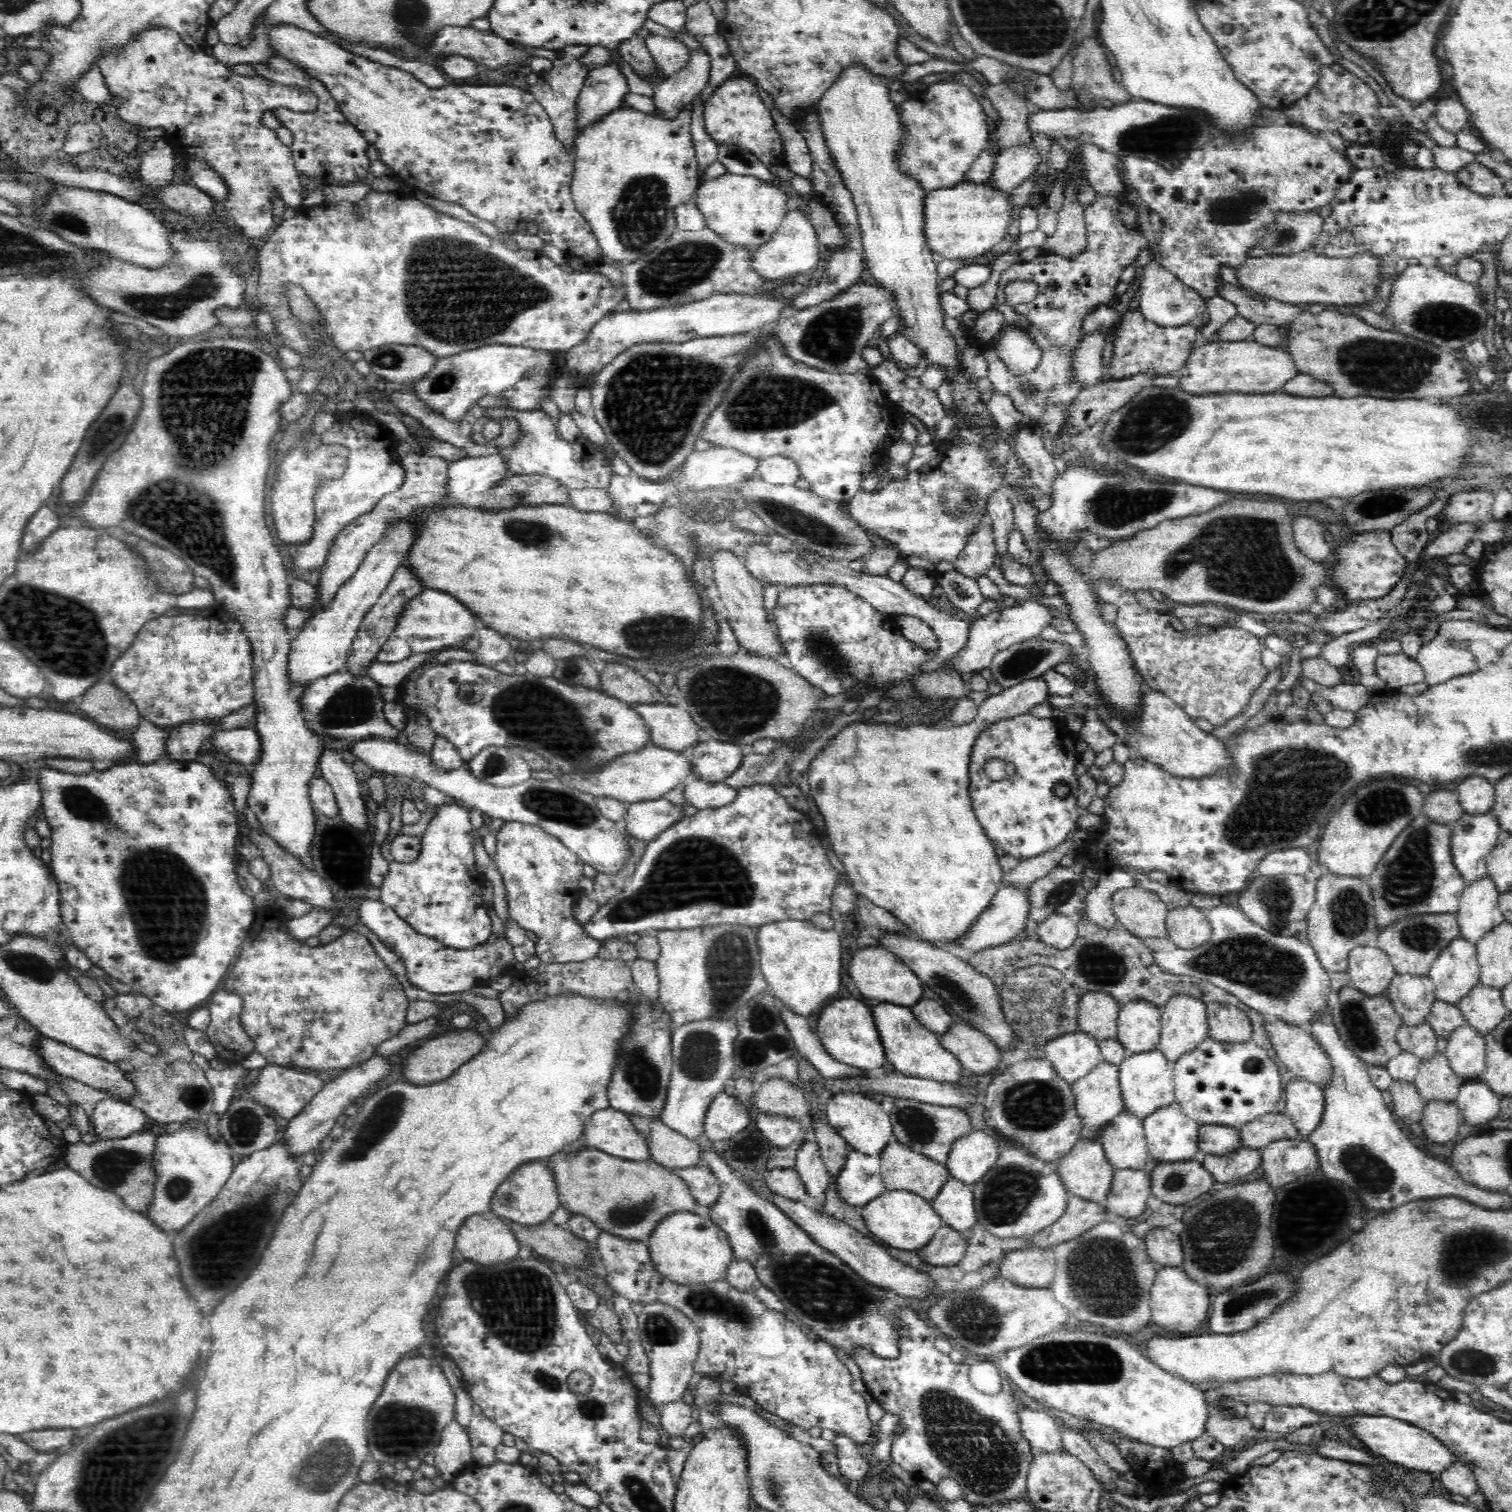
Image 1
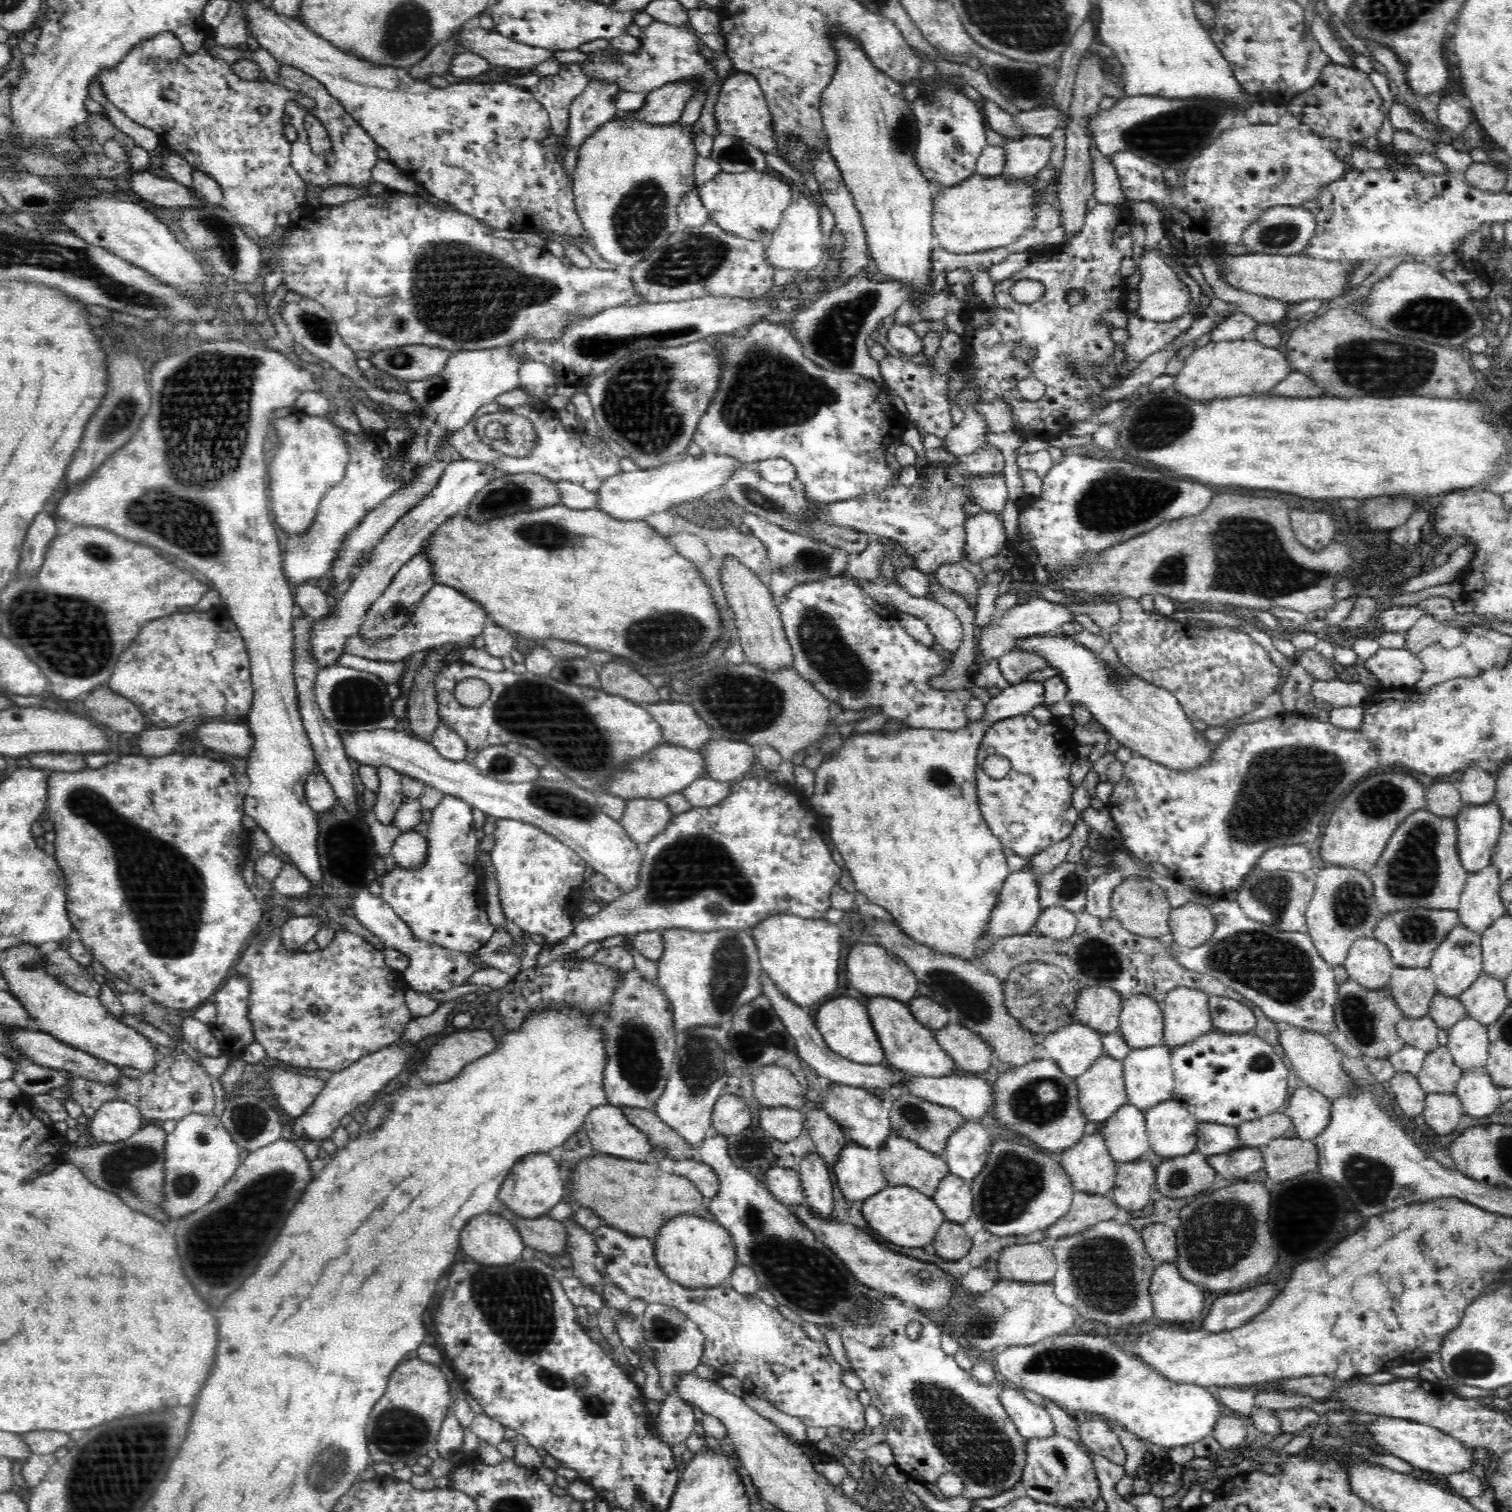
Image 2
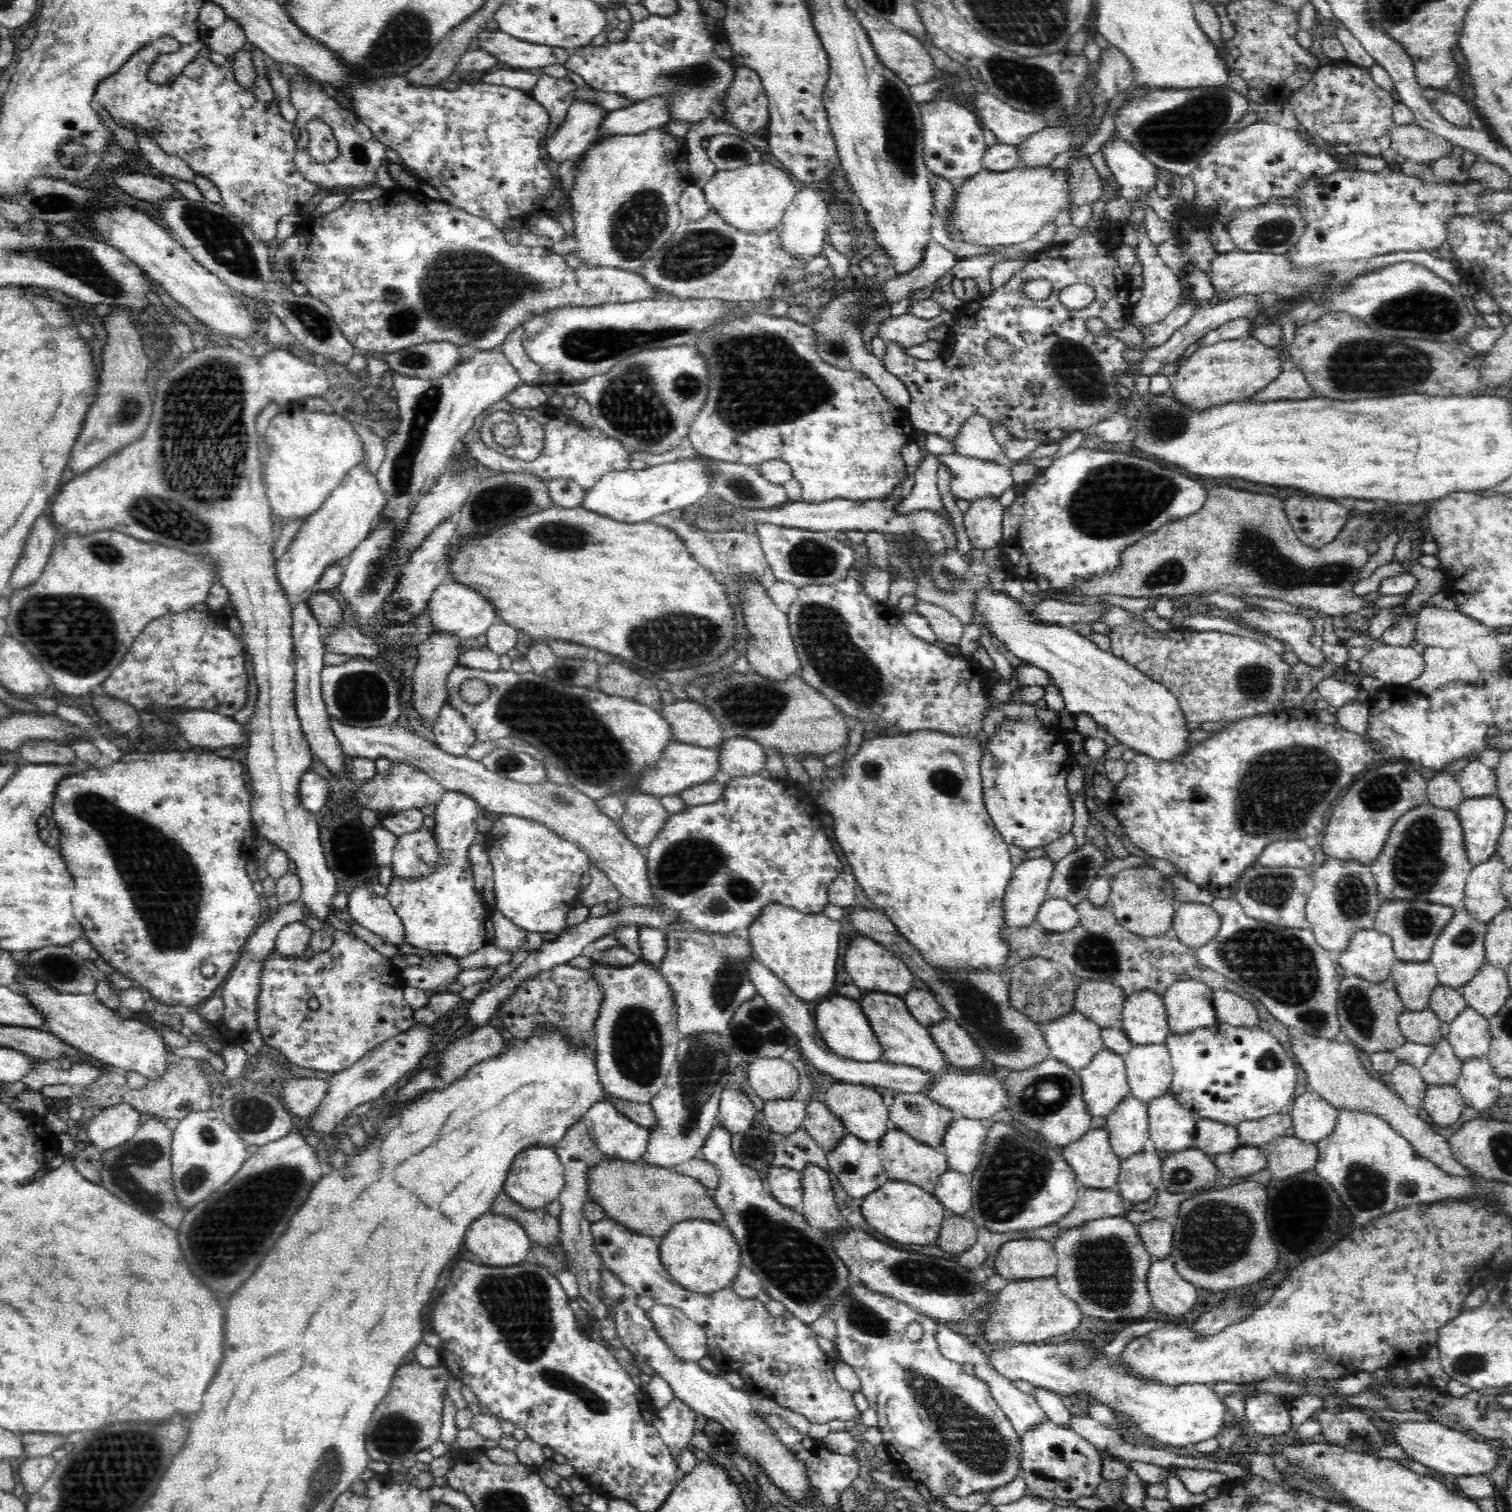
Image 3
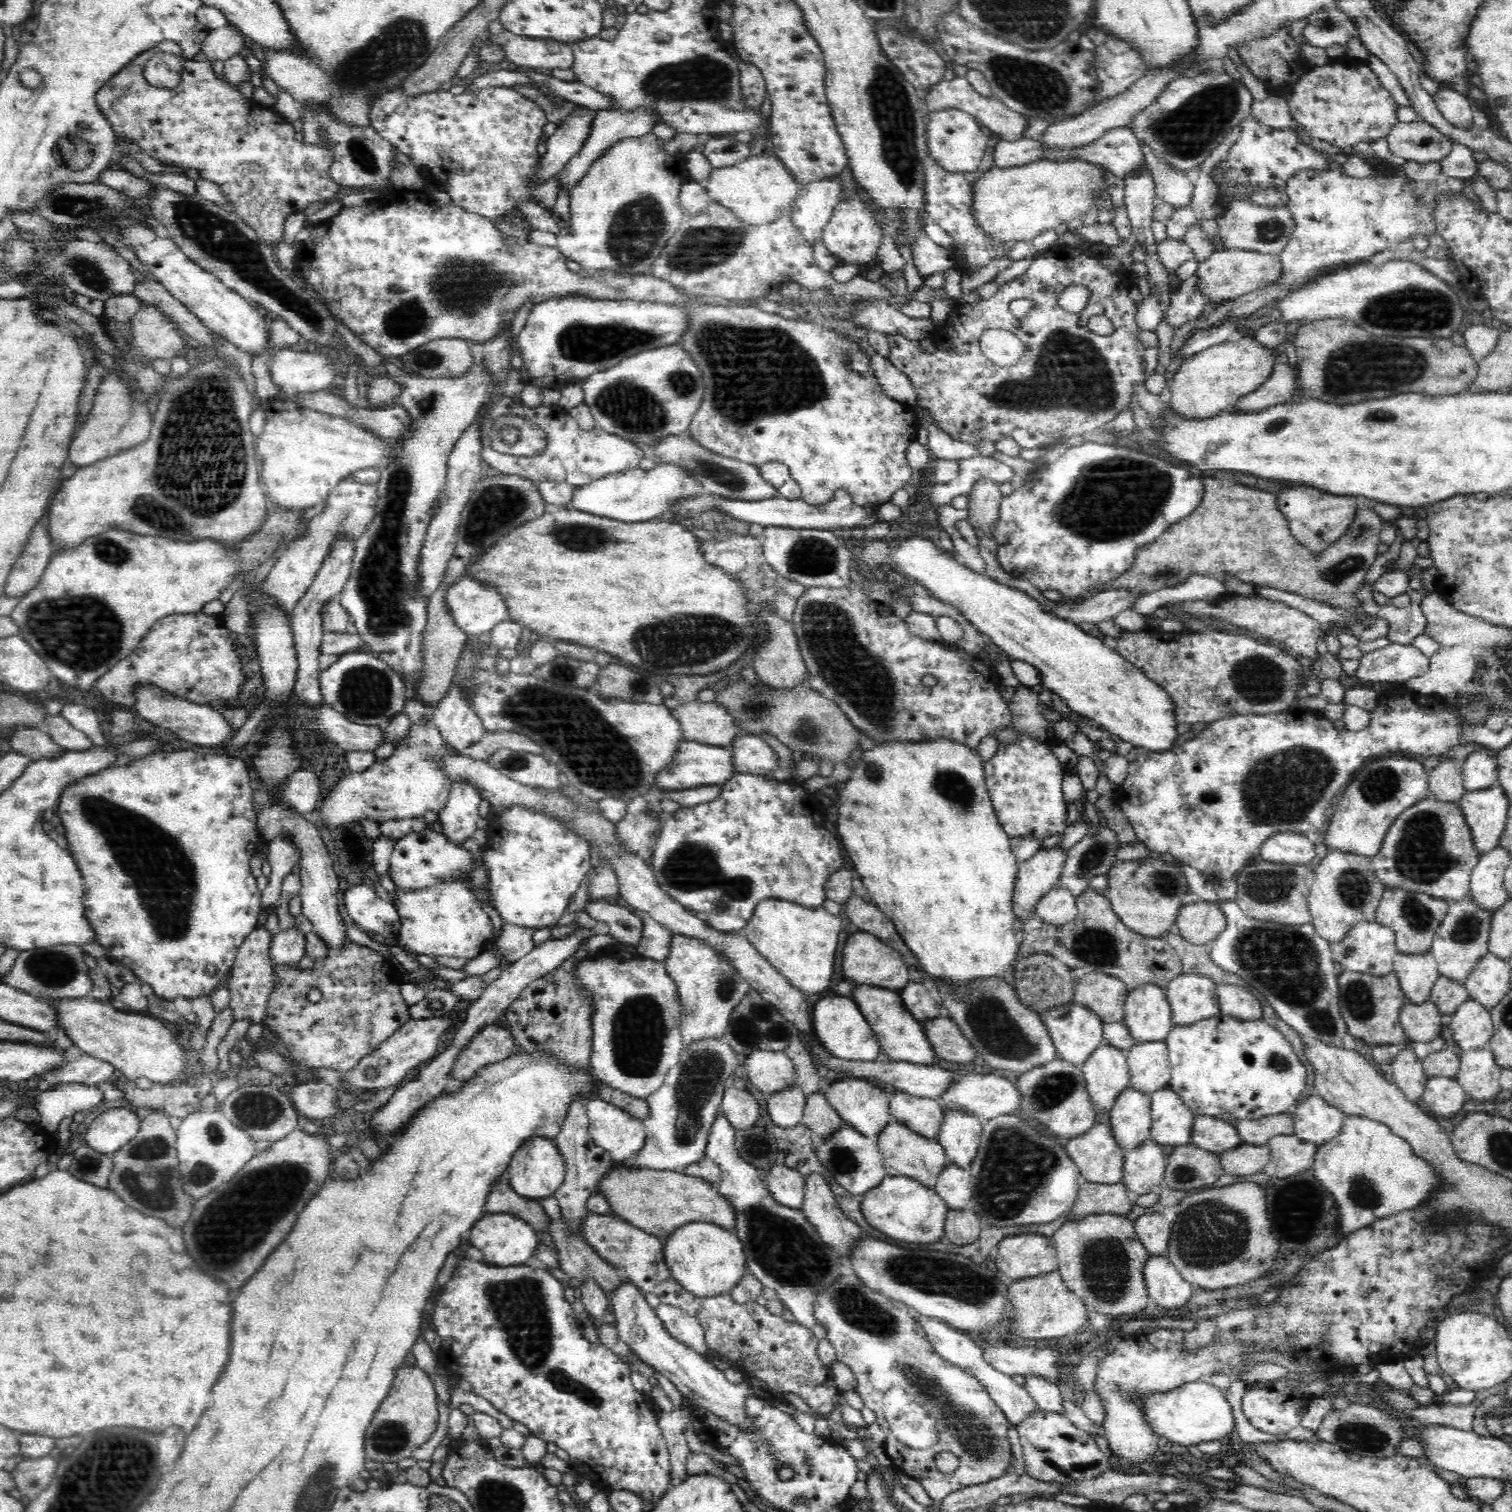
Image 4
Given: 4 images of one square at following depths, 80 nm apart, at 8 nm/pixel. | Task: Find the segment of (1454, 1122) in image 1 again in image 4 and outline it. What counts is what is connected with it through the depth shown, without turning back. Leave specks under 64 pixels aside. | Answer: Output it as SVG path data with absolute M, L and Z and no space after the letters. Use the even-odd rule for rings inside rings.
M1428 1079L1421 1101L1426 1104L1426 1112L1442 1118L1460 1116L1466 1102L1466 1091L1457 1079Z

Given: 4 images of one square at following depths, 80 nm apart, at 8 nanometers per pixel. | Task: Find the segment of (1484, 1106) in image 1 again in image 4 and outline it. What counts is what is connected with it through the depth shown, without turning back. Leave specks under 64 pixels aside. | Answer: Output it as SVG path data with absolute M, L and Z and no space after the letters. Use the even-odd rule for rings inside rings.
M1488 1044L1484 1048L1460 1055L1458 1083L1476 1100L1490 1100L1502 1091L1499 1084L1501 1069L1494 1062Z

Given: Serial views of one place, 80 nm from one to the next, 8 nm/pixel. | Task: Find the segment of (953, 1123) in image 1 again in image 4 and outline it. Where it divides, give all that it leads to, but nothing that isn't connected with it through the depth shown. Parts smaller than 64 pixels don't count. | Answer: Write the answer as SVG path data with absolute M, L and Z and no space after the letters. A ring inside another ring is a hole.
M896 1091L889 1102L891 1119L902 1123L915 1135L934 1140L941 1132L940 1126L947 1114L940 1101Z

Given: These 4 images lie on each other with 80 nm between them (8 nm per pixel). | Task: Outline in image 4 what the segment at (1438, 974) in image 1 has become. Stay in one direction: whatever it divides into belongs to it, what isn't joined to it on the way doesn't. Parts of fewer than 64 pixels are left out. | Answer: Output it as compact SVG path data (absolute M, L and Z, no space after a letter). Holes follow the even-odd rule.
M1469 894L1460 902L1448 903L1448 914L1436 930L1430 954L1434 955L1436 959L1439 975L1455 980L1455 982L1464 982L1472 974L1473 968L1488 952L1492 914L1479 910L1478 906L1471 902Z

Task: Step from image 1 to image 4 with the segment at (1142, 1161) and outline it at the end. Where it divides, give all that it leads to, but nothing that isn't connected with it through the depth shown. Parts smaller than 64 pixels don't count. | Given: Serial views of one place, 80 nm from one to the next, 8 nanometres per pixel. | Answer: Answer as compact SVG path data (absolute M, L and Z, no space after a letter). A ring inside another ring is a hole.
M1128 1089L1117 1099L1110 1112L1110 1128L1115 1143L1124 1151L1137 1149L1151 1139L1151 1099Z

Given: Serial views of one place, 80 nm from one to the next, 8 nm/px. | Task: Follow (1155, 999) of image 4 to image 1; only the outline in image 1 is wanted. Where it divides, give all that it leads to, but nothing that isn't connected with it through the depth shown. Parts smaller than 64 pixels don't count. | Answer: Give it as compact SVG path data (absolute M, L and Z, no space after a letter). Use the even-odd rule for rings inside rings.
M1144 999L1129 1000L1118 1012L1117 1039L1128 1055L1153 1051L1161 1037L1159 1007Z

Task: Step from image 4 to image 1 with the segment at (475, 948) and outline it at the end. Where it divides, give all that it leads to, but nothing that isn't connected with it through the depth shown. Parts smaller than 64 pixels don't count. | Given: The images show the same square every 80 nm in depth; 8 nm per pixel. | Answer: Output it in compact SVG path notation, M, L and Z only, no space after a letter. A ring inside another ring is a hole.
M444 803L436 810L421 838L422 848L415 860L406 863L392 862L389 872L382 881L380 900L391 906L416 932L429 936L448 947L457 949L474 948L484 944L493 932L488 907L482 898L484 875L475 872L476 858L472 843L472 824L466 808Z

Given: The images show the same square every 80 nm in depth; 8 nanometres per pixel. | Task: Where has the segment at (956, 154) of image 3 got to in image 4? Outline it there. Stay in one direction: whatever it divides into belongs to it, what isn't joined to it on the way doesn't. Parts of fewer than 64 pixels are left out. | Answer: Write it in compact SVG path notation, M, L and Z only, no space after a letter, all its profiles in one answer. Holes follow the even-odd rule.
M953 107L928 113L927 137L928 154L931 156L932 162L935 163L935 166L942 167L943 171L950 173L950 175L972 175L976 173L978 166L980 166L980 161L986 154L986 149L989 148L990 144L990 135L979 121L974 116L971 116L970 113Z

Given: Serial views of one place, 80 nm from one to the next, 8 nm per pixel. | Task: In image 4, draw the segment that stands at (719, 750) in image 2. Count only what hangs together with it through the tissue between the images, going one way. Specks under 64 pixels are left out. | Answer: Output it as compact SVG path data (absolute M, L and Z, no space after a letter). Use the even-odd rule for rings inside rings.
M742 735L728 747L734 774L765 775L782 763L776 751L759 736Z

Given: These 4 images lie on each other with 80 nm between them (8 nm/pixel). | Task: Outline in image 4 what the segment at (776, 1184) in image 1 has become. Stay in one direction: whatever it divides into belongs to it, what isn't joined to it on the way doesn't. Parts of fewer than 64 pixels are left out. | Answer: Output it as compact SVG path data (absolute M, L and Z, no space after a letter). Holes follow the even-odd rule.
M774 1166L763 1178L771 1195L783 1206L800 1210L804 1202L806 1179L793 1168Z

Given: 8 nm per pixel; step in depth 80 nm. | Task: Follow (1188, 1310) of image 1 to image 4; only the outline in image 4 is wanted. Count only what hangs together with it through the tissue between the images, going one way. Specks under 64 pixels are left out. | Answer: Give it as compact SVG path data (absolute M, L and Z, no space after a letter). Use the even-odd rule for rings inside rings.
M1166 1254L1154 1256L1150 1255L1148 1262L1144 1266L1144 1275L1146 1277L1147 1291L1156 1302L1156 1308L1180 1308L1188 1302L1192 1296L1190 1283L1179 1275L1178 1269L1169 1261Z

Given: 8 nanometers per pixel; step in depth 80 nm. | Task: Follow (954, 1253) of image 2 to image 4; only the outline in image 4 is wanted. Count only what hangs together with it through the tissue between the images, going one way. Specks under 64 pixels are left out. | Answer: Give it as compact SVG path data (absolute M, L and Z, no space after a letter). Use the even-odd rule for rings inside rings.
M968 1208L965 1211L950 1210L944 1226L944 1241L956 1245L970 1244L980 1234L981 1227L978 1216Z

